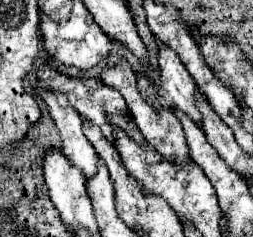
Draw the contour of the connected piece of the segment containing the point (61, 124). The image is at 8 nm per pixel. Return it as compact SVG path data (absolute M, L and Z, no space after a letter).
M36 84L44 102L48 104L48 112L54 120L54 124L60 130L62 142L64 142L64 156L82 170L84 178L90 180L94 178L94 174L98 172L98 154L94 152L94 148L90 146L90 142L84 136L82 130L82 118L78 114L74 114L74 110L70 110L70 106L66 106L66 100L62 98L62 94L48 94L42 84Z

